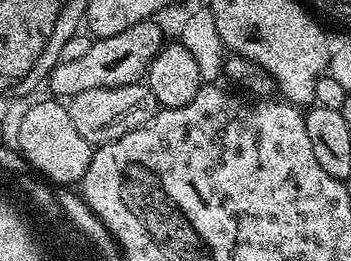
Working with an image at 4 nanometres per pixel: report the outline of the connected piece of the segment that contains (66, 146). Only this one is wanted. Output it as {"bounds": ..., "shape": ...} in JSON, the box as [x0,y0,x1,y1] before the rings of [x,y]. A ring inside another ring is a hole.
{"bounds":[17,99,92,186],"shape":[[[57,99],[42,100],[34,104],[22,116],[18,124],[17,151],[23,161],[35,168],[39,177],[54,186],[74,186],[88,170],[92,146],[76,130],[70,117],[70,109]]]}

